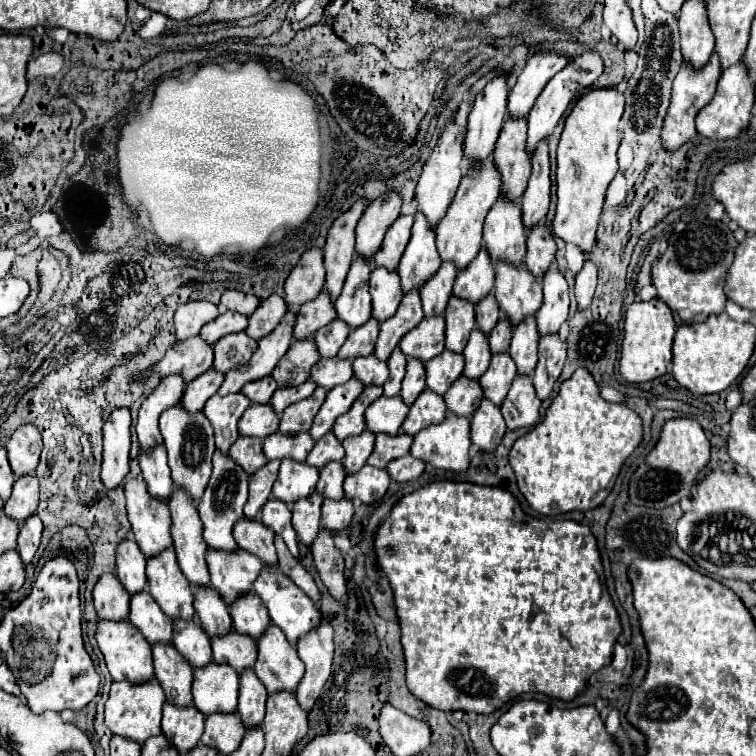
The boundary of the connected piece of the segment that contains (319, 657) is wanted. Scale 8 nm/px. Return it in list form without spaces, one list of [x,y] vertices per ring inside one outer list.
[[[323,619],[319,629],[307,633],[307,637],[299,639],[297,645],[299,659],[305,663],[305,677],[297,689],[297,701],[303,711],[311,711],[323,685],[331,675],[333,663],[333,629]]]

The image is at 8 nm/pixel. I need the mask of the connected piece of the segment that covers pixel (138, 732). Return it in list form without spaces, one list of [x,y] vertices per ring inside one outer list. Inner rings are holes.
[[[127,681],[113,683],[109,699],[105,703],[105,725],[113,735],[121,735],[143,745],[147,739],[157,737],[161,733],[163,703],[165,703],[163,689],[159,689],[157,681],[151,681],[151,685],[139,685],[139,689],[127,685]]]

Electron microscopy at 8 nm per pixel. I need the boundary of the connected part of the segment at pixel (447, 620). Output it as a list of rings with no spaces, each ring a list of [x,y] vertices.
[[[439,481],[421,487],[415,493],[405,495],[391,509],[391,515],[385,519],[385,523],[379,527],[375,537],[375,553],[379,559],[379,567],[387,575],[395,593],[397,615],[401,621],[401,641],[407,663],[407,685],[411,693],[419,695],[421,701],[425,701],[433,709],[441,709],[441,711],[461,709],[461,711],[475,711],[481,715],[489,715],[527,691],[537,691],[563,701],[573,701],[589,685],[589,679],[611,663],[613,649],[617,645],[619,635],[623,633],[617,609],[605,585],[605,569],[599,555],[597,539],[591,533],[591,529],[573,519],[541,521],[527,517],[519,507],[517,499],[501,487],[477,485],[469,481],[461,481],[461,483]]]

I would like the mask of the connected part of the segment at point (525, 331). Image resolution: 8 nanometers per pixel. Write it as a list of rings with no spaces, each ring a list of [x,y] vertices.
[[[527,317],[523,325],[517,325],[513,331],[513,341],[509,355],[517,365],[519,375],[531,375],[537,365],[537,345],[539,345],[539,333],[535,327],[535,317]]]

